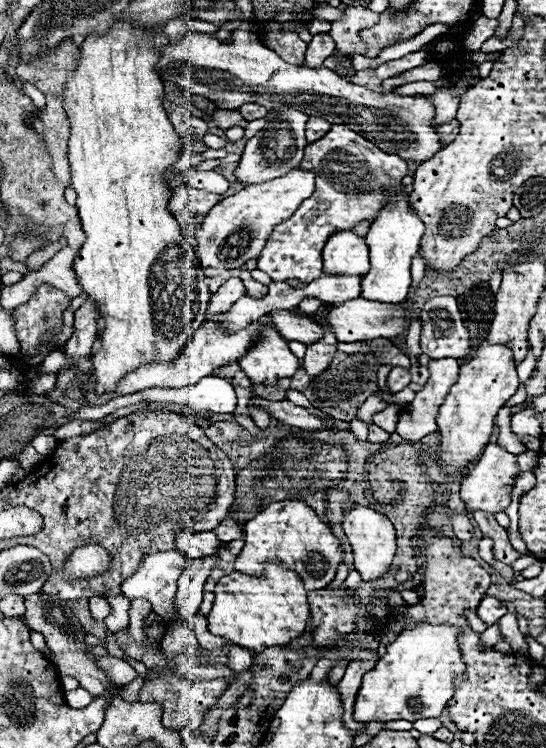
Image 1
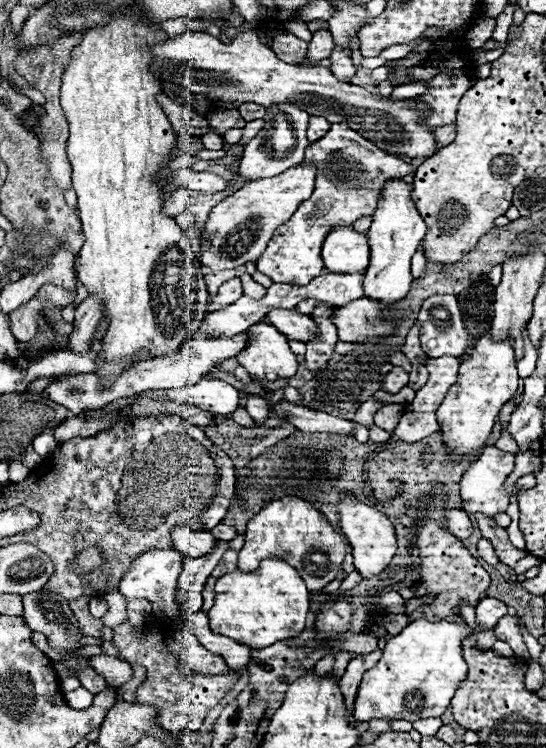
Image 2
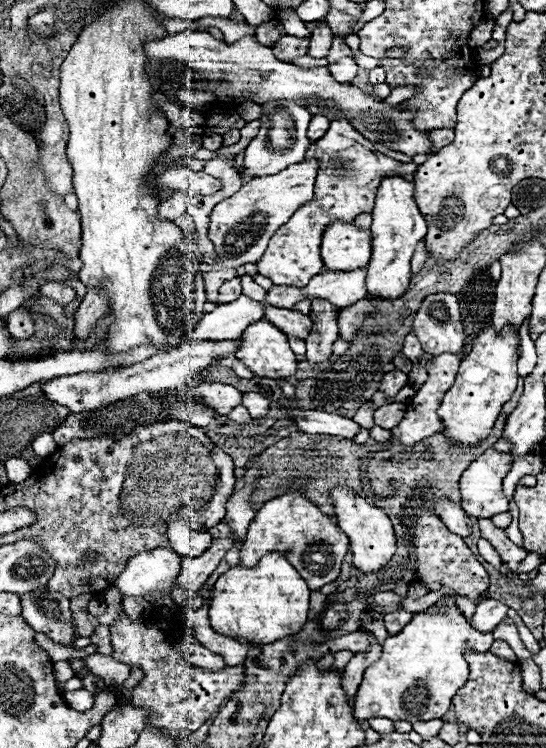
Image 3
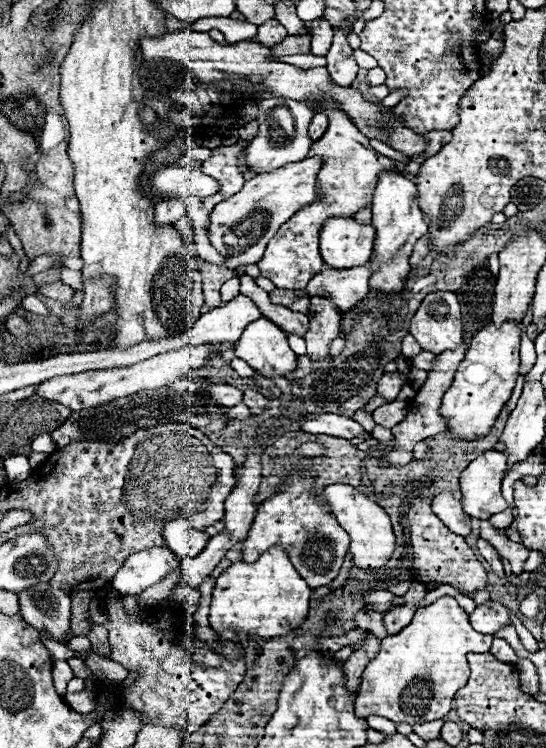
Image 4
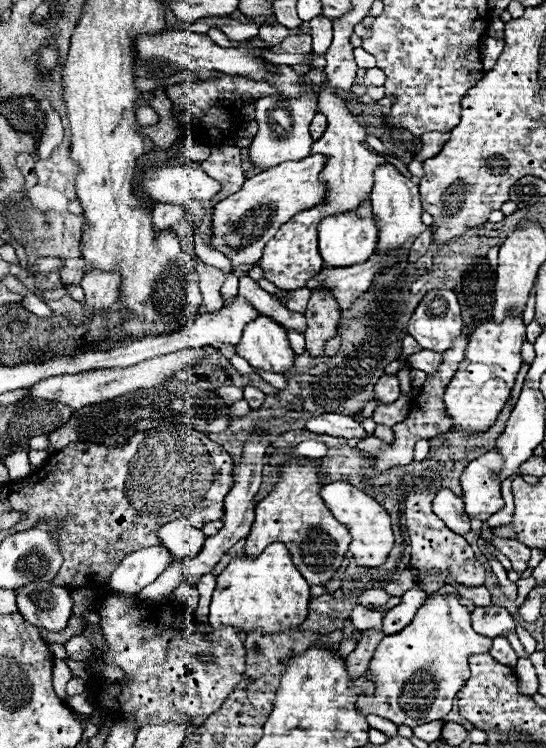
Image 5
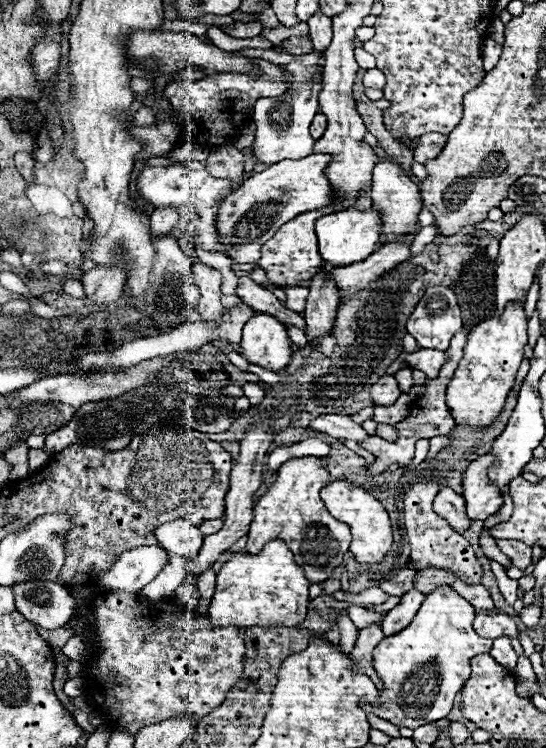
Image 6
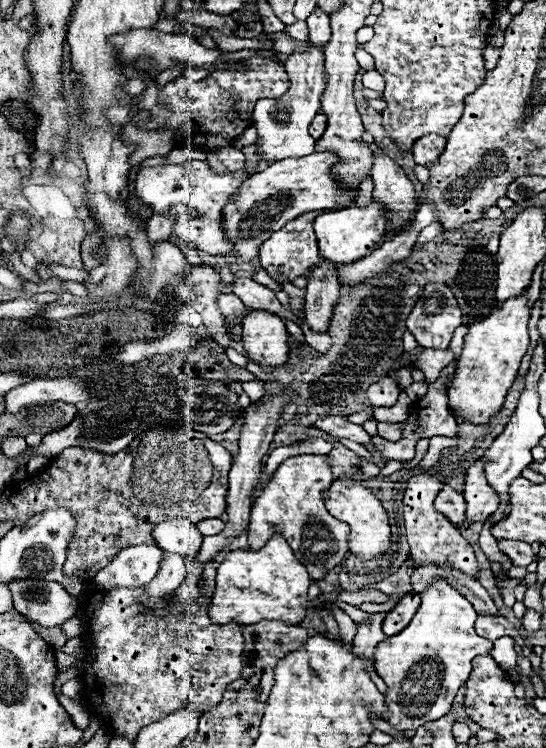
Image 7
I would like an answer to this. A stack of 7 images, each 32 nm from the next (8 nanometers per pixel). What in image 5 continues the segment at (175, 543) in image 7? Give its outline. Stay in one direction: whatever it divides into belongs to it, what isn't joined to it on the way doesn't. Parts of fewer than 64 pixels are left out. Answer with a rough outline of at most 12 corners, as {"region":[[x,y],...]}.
{"region":[[186,518],[158,530],[162,546],[182,560],[208,538]]}

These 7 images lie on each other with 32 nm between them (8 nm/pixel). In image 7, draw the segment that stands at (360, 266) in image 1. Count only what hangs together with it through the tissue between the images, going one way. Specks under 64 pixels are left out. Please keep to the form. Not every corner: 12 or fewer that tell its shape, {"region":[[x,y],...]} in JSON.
{"region":[[334,210],[314,220],[320,256],[332,264],[380,246],[386,212]]}

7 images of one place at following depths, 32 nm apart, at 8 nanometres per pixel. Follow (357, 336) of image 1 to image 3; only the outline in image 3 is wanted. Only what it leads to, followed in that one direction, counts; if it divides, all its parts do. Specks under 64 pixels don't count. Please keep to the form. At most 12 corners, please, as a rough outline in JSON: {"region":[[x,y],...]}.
{"region":[[368,298],[338,310],[340,338],[350,342],[374,314]]}

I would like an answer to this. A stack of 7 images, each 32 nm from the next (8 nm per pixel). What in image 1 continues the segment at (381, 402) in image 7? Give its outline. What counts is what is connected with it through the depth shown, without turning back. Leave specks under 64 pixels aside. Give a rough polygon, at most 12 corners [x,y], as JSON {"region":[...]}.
{"region":[[394,366],[388,388],[400,392],[410,384],[410,370]]}

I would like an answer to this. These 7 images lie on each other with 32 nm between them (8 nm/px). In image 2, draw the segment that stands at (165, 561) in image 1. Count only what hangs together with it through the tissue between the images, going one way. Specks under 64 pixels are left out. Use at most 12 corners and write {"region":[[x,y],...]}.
{"region":[[142,554],[120,582],[126,598],[152,602],[154,614],[180,619],[174,604],[184,556]]}

